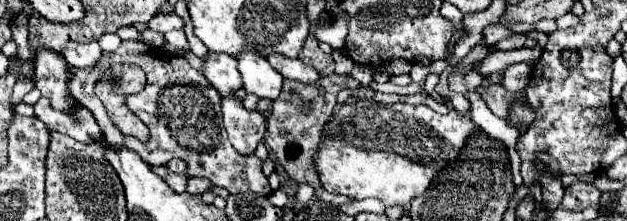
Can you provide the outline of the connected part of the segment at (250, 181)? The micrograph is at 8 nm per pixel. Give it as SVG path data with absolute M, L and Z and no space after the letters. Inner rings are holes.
M123 42L121 48L113 54L101 58L101 64L93 70L77 70L71 76L69 92L75 100L87 106L101 130L105 132L105 140L109 146L131 148L135 150L147 164L165 166L171 158L181 158L187 162L187 176L201 176L211 180L215 186L225 188L231 194L239 192L257 192L269 196L273 190L267 182L267 176L261 170L261 160L255 154L239 154L227 138L221 118L221 96L215 88L211 88L209 80L201 72L189 66L183 56L173 56L167 50L147 46L143 42ZM115 64L137 64L147 74L147 84L143 92L127 98L127 106L133 114L141 116L143 122L151 130L151 140L141 144L137 138L123 138L121 132L111 124L105 114L105 106L95 96L95 82L109 74Z

